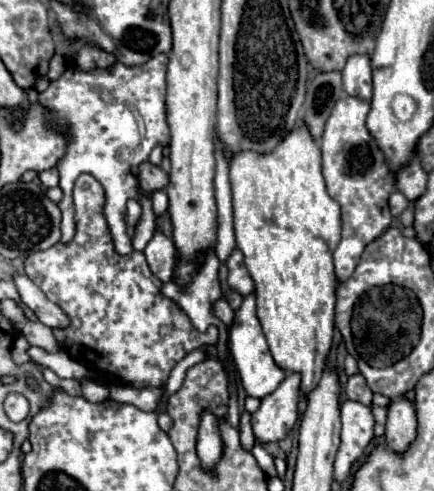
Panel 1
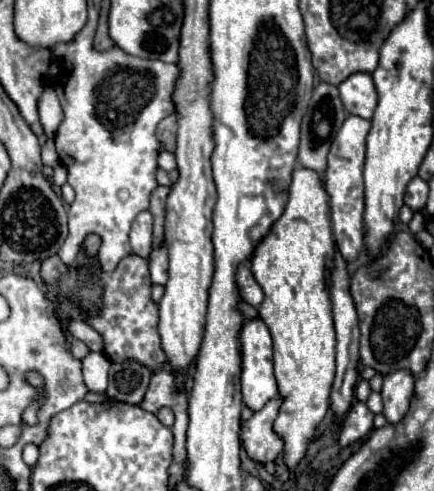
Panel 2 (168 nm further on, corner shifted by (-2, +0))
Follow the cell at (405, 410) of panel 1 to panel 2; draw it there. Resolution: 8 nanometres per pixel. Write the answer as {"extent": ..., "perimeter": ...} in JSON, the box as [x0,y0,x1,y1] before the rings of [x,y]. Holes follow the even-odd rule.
{"extent":[382,370,414,424],"perimeter":[[[408,370],[384,376],[382,400],[384,400],[384,416],[390,424],[396,424],[404,418],[412,396],[414,396],[414,376]]]}

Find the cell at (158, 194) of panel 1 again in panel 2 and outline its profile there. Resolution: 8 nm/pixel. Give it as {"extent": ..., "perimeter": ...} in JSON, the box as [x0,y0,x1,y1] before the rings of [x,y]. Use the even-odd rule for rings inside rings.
{"extent":[150,246,168,286],"perimeter":[[[160,246],[160,248],[154,248],[152,250],[152,256],[150,256],[150,278],[152,278],[152,284],[160,284],[164,286],[166,280],[168,280],[168,254],[166,254],[166,246]]]}

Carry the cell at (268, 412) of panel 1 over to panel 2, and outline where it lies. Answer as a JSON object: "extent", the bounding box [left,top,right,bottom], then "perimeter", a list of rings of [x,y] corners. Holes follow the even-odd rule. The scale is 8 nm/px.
{"extent":[240,398,284,464],"perimeter":[[[282,398],[270,400],[262,410],[254,412],[252,418],[242,424],[240,440],[248,458],[254,462],[260,462],[260,464],[274,462],[276,456],[282,452],[284,444],[280,436],[272,430],[280,404],[282,404]]]}

